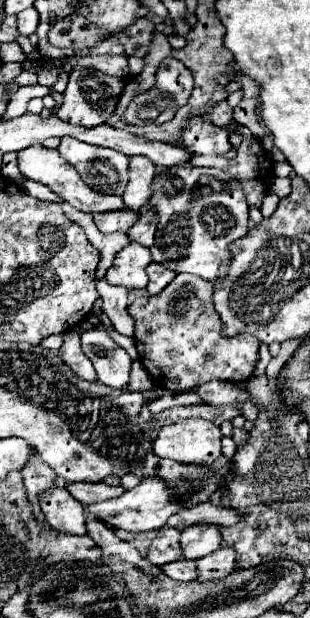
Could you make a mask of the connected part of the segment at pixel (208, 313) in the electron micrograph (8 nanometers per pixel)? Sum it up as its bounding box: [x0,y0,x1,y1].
[129,273,259,393]

